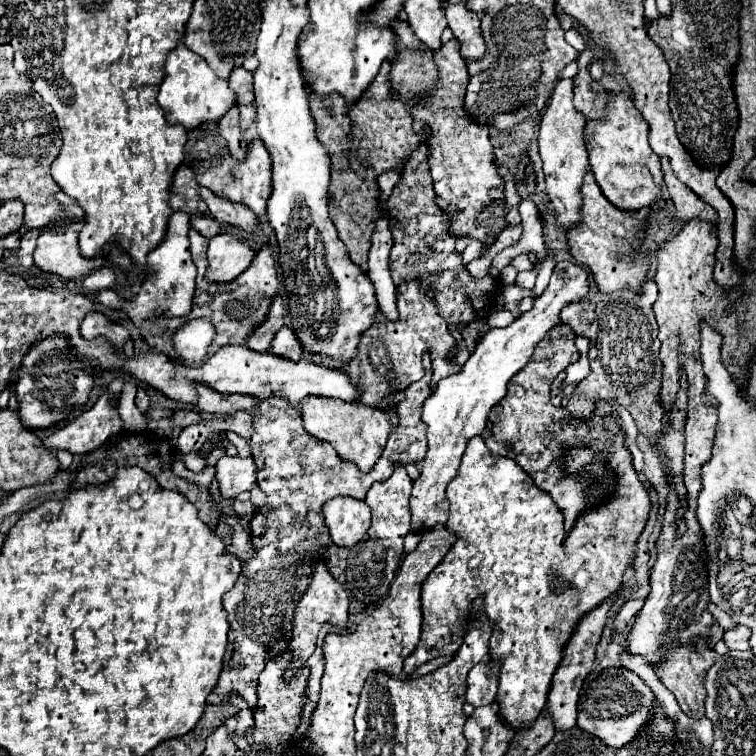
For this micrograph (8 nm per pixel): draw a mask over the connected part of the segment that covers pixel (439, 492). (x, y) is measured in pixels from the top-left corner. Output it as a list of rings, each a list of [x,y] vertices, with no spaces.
[[[563,261],[557,269],[553,269],[551,283],[541,297],[535,299],[535,307],[515,319],[509,327],[491,329],[481,337],[477,349],[463,365],[461,373],[455,373],[447,379],[441,379],[433,395],[425,401],[421,419],[427,425],[427,457],[421,467],[419,479],[413,483],[411,493],[411,527],[415,531],[427,531],[433,525],[445,525],[449,517],[449,501],[445,497],[447,483],[455,477],[461,455],[467,447],[467,441],[475,435],[481,435],[491,407],[495,407],[507,395],[509,379],[527,365],[529,357],[533,355],[537,343],[547,335],[551,327],[559,323],[559,313],[565,305],[579,301],[589,291],[587,271],[575,263]]]

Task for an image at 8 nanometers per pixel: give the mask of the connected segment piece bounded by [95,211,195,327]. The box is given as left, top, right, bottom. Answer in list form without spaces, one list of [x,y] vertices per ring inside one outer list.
[[[177,211],[171,215],[169,231],[167,231],[165,239],[161,241],[161,245],[157,249],[153,249],[147,255],[147,263],[153,269],[153,277],[151,279],[147,277],[147,281],[141,283],[137,297],[124,302],[113,290],[102,289],[95,293],[96,301],[109,309],[125,311],[135,327],[141,327],[143,321],[155,319],[155,317],[189,315],[191,305],[193,305],[193,291],[195,291],[195,265],[191,261],[189,237],[187,237],[189,219],[191,219],[191,215],[183,213],[183,211]]]

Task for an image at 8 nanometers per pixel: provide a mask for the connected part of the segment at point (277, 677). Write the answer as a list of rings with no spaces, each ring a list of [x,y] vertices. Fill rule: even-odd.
[[[285,651],[285,653],[281,653],[281,657],[269,661],[259,675],[259,687],[257,687],[259,705],[257,705],[257,711],[253,713],[255,725],[251,731],[247,731],[245,737],[233,735],[233,743],[245,755],[247,753],[261,755],[265,751],[275,751],[279,745],[285,745],[293,737],[293,733],[297,731],[297,727],[301,723],[301,713],[303,713],[303,707],[305,707],[305,701],[309,695],[307,693],[309,673],[305,673],[305,669],[301,669],[291,679],[291,683],[285,683],[285,673],[291,669],[291,661],[293,661],[293,653]]]

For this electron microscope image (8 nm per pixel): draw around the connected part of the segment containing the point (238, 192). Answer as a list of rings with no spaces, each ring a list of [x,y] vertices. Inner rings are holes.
[[[191,135],[189,137],[189,145],[187,145],[187,159],[185,159],[185,165],[189,165],[197,177],[197,181],[211,189],[213,193],[233,201],[233,203],[241,203],[245,207],[249,207],[257,217],[263,217],[267,213],[267,199],[269,195],[273,193],[273,187],[271,187],[271,157],[265,149],[265,145],[261,141],[255,141],[247,153],[247,159],[243,163],[235,161],[227,149],[219,149],[215,147],[213,149],[213,159],[199,159],[197,153],[193,151],[195,147],[199,147],[197,139],[205,139],[207,135],[203,137],[195,137]]]

